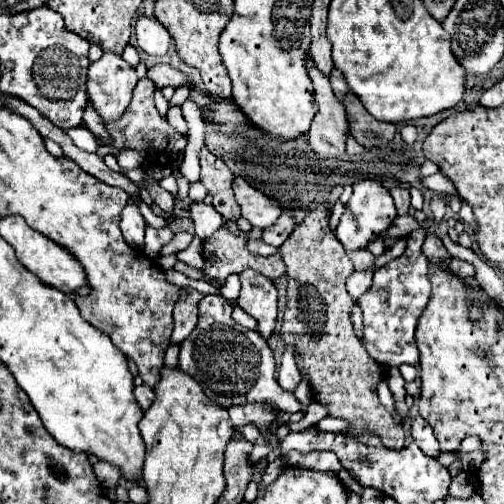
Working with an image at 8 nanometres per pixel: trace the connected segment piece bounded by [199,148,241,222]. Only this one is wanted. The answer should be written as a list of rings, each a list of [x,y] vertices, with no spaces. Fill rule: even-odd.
[[[207,148],[201,150],[201,178],[199,178],[199,182],[211,194],[213,206],[217,212],[223,214],[225,222],[229,218],[241,216],[239,206],[233,198],[233,190],[231,190],[233,178],[235,178],[235,174],[225,166],[225,162],[221,158],[211,154]]]

